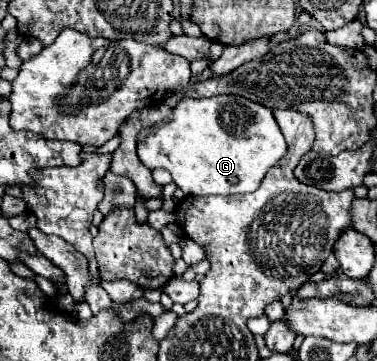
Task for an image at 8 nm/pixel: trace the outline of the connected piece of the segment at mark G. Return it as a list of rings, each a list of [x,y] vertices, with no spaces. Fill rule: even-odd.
[[[213,95],[209,99],[183,97],[169,119],[139,135],[137,153],[145,167],[167,169],[185,195],[239,195],[253,193],[261,185],[273,163],[287,153],[287,143],[269,107],[239,95]]]

